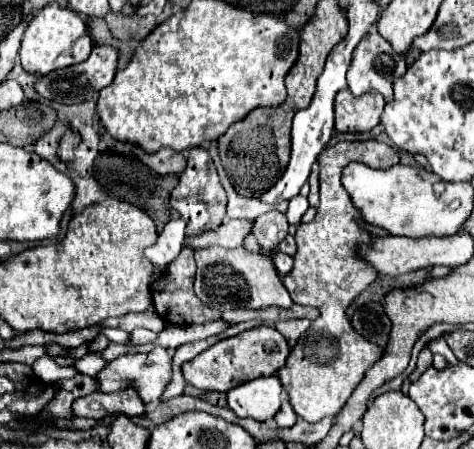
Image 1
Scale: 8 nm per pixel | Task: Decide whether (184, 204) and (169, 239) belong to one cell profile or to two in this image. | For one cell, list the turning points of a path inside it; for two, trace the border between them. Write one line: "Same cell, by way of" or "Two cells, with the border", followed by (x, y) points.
Two cells, with the border (177, 216), (179, 218), (182, 218), (186, 222), (185, 234), (187, 236)

